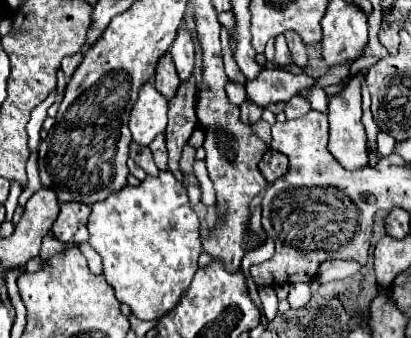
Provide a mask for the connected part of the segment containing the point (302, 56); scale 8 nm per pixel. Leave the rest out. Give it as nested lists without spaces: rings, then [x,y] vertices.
[[[287,31],[285,33],[287,37],[287,43],[289,43],[289,49],[291,49],[291,55],[293,55],[293,63],[301,69],[307,67],[307,49],[303,45],[303,41],[299,39],[299,35],[295,35],[293,31]]]

